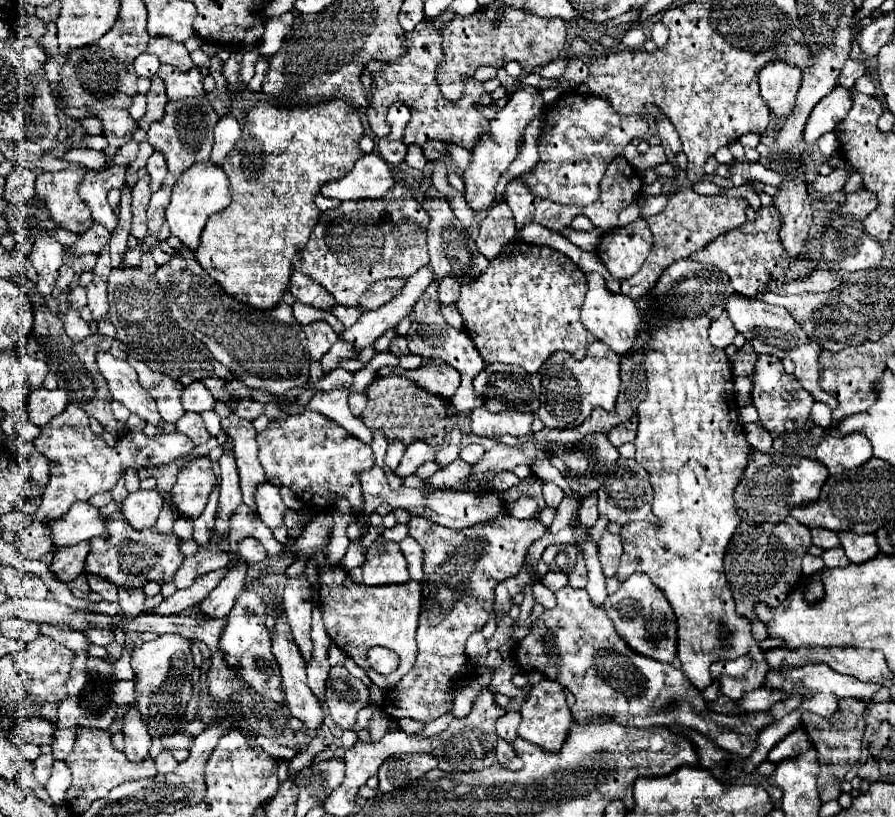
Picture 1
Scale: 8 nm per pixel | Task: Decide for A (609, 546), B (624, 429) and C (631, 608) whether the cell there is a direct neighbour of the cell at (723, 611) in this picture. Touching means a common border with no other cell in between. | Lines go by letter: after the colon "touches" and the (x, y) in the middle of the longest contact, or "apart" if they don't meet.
A: touches (622, 553)
B: touches (637, 428)
C: touches (665, 597)

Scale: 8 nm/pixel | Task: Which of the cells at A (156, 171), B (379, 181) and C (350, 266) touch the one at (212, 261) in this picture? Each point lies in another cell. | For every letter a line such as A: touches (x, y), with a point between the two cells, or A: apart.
A: apart
B: touches (341, 176)
C: touches (307, 242)

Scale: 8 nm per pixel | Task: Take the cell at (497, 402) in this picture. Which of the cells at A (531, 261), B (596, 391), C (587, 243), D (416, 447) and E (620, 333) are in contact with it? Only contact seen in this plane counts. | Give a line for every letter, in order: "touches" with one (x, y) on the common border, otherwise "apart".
A: touches (512, 363)
B: touches (539, 392)
C: apart
D: apart
E: apart

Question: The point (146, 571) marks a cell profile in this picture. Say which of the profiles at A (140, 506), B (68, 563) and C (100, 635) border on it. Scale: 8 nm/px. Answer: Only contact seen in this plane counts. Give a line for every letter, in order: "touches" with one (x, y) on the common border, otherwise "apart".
A: touches (131, 524)
B: touches (85, 558)
C: apart

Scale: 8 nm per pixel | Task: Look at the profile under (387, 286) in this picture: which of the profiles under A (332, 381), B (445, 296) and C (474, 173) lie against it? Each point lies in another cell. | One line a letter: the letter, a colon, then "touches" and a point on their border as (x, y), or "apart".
A: apart
B: apart
C: apart

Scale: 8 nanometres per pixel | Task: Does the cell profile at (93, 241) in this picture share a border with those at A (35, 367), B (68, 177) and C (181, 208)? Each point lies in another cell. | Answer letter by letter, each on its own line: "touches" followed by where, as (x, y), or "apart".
A: apart
B: touches (87, 228)
C: apart

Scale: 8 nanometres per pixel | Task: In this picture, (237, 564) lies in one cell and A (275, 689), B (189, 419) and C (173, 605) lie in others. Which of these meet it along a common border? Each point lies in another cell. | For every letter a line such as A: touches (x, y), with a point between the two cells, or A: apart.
A: touches (234, 602)
B: apart
C: touches (214, 588)

